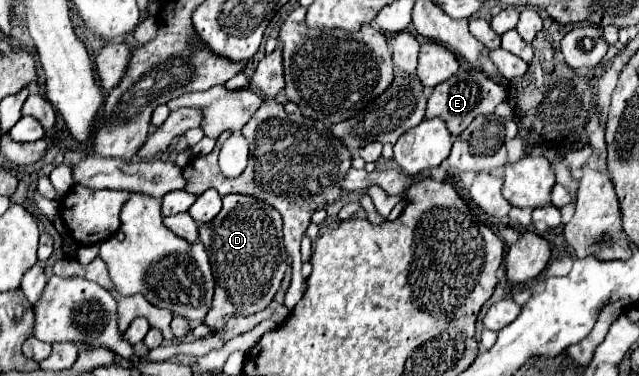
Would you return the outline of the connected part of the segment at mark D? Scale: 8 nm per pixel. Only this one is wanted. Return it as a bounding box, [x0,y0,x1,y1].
[199,195,287,331]

